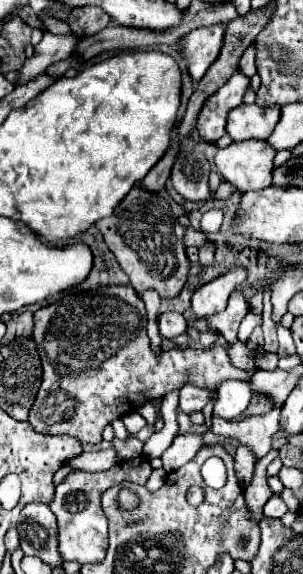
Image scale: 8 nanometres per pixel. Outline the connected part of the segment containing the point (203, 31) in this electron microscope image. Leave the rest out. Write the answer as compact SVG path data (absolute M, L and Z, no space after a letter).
M215 24L207 28L197 28L181 40L179 52L189 60L189 74L193 82L199 82L209 66L219 58L223 48L227 24Z

